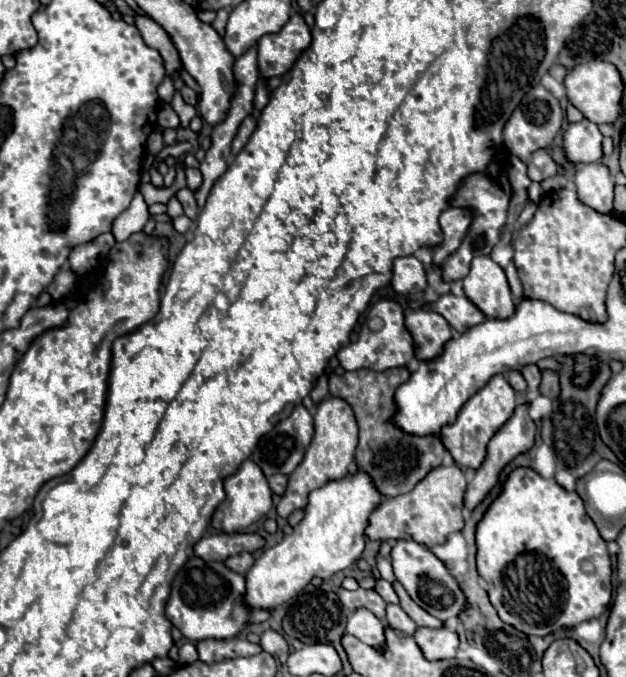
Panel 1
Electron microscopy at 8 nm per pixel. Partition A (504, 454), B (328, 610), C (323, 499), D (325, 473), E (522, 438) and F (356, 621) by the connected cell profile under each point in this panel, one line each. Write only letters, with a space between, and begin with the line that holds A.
A E
B
C
D
F

